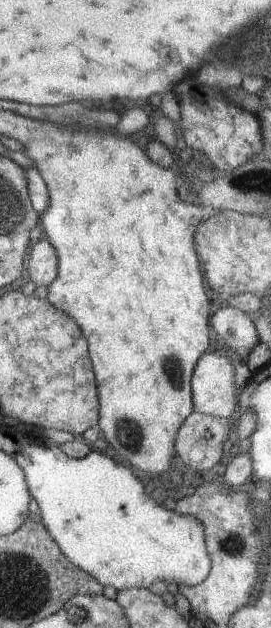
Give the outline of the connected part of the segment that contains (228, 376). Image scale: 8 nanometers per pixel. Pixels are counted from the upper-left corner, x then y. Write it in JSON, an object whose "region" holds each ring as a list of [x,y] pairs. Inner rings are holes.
{"region":[[[203,353],[191,379],[195,411],[217,418],[232,417],[238,409],[235,363],[225,355]]]}

